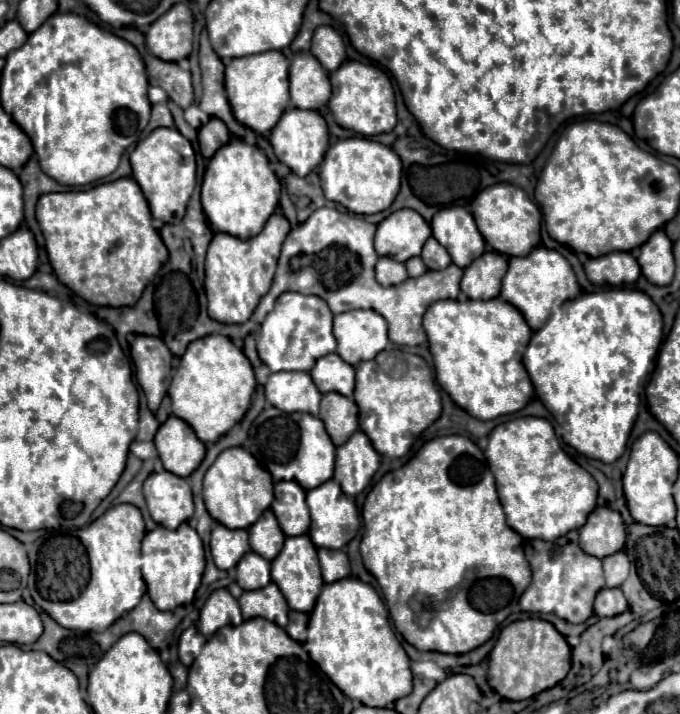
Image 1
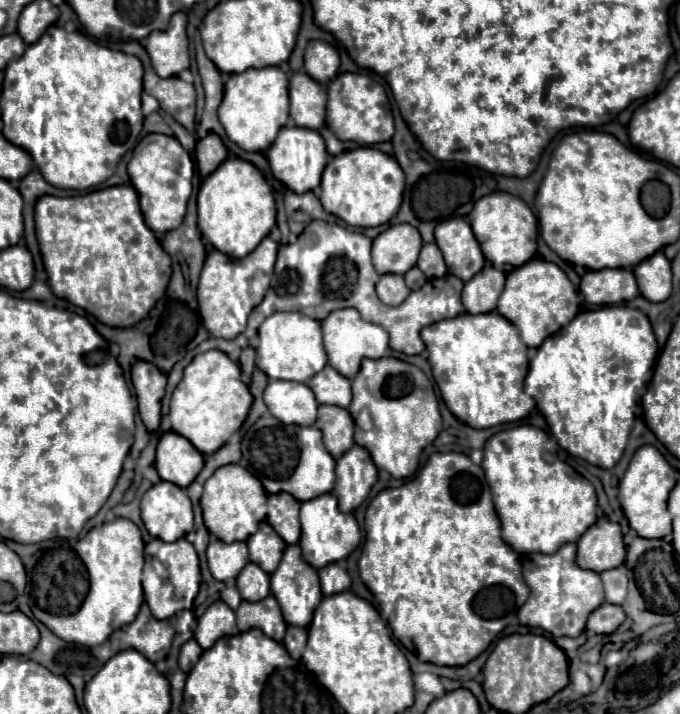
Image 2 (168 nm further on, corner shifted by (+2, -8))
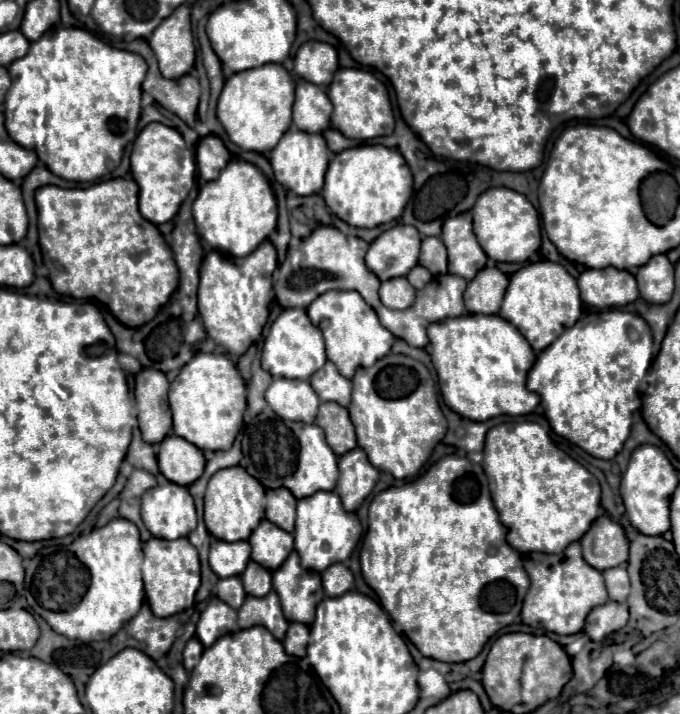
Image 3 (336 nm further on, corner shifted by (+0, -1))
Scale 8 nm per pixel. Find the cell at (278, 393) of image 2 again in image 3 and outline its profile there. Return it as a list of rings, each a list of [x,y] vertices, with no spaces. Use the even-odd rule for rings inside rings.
[[[274,378],[266,390],[268,406],[284,420],[312,424],[320,406],[320,400],[306,380]]]

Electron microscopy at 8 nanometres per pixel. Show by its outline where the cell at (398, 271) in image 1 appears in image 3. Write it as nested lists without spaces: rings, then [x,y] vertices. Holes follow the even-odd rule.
[[[392,278],[382,282],[380,286],[380,300],[386,308],[392,310],[410,308],[414,304],[414,298],[416,298],[416,290],[412,288],[412,284],[408,284],[406,278]]]

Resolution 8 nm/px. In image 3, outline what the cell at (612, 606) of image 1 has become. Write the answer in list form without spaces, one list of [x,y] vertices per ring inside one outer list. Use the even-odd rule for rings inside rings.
[[[606,602],[588,614],[586,624],[584,624],[584,634],[590,640],[600,642],[608,634],[622,630],[626,622],[628,622],[628,606],[616,604],[616,602]]]

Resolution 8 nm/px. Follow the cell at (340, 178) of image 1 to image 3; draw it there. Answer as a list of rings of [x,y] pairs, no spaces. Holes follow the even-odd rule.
[[[356,146],[334,156],[320,194],[332,214],[346,224],[354,228],[376,228],[402,216],[404,204],[412,196],[412,172],[396,148]]]

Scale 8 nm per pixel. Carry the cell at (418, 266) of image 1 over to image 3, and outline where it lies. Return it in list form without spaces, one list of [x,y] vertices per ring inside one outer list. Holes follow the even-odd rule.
[[[416,266],[416,268],[410,270],[410,274],[408,274],[406,278],[408,278],[408,282],[410,282],[416,290],[420,290],[420,288],[424,288],[424,286],[432,280],[432,274],[430,274],[426,268]]]

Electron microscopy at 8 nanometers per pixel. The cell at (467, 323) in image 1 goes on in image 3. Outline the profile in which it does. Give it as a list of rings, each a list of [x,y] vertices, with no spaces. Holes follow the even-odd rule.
[[[470,314],[446,322],[430,324],[428,338],[432,344],[432,364],[438,372],[438,386],[444,404],[462,418],[484,422],[488,418],[510,414],[530,414],[540,396],[528,392],[524,380],[536,354],[524,336],[502,316]]]

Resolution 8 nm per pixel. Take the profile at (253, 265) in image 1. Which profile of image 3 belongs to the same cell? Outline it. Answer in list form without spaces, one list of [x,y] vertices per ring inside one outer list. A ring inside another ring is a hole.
[[[262,242],[246,258],[230,258],[212,250],[200,268],[198,312],[206,336],[226,350],[228,356],[242,356],[262,334],[272,308],[272,274],[278,266],[276,248]]]

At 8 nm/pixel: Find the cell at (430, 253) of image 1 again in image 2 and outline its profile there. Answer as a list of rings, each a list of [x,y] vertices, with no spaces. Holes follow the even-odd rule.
[[[426,243],[420,251],[420,257],[418,257],[418,267],[422,269],[422,273],[428,277],[428,279],[434,279],[434,277],[444,277],[446,275],[446,265],[444,265],[444,259],[442,259],[442,253],[438,251],[438,247],[434,243]]]

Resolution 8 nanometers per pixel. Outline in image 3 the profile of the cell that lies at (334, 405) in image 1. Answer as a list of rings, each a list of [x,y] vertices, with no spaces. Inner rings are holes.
[[[322,402],[316,424],[326,432],[328,446],[338,456],[342,456],[344,452],[350,452],[352,448],[356,448],[354,424],[350,422],[348,410],[344,406],[332,404],[332,402]]]

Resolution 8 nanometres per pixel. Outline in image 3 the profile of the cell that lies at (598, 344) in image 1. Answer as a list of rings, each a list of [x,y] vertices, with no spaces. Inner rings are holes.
[[[590,312],[538,354],[526,386],[540,396],[545,417],[558,436],[596,458],[612,460],[630,434],[633,413],[640,410],[632,410],[632,402],[652,365],[652,347],[650,328],[638,314]]]

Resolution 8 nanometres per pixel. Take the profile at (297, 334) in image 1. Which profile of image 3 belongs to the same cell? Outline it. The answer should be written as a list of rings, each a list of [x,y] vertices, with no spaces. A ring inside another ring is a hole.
[[[286,308],[278,314],[278,318],[272,322],[270,332],[264,340],[264,352],[262,352],[262,368],[270,372],[274,378],[298,378],[308,380],[312,372],[320,370],[326,364],[326,352],[324,352],[324,340],[322,340],[322,326],[314,326],[306,312],[302,308]]]

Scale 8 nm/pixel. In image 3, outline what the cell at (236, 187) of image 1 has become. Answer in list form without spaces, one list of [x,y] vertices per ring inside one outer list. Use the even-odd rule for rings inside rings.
[[[230,160],[224,172],[212,182],[206,182],[192,206],[198,234],[220,254],[244,258],[254,252],[276,228],[276,200],[264,174],[250,162]]]

